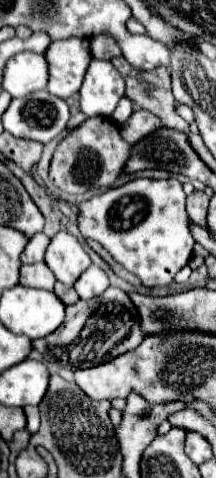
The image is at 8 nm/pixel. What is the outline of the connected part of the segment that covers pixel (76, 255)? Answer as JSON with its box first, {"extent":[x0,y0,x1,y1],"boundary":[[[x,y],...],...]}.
{"extent":[44,232,92,286],"boundary":[[[58,232],[50,240],[44,262],[52,270],[56,280],[64,282],[66,286],[72,286],[80,278],[80,274],[92,264],[80,242],[68,232]]]}

